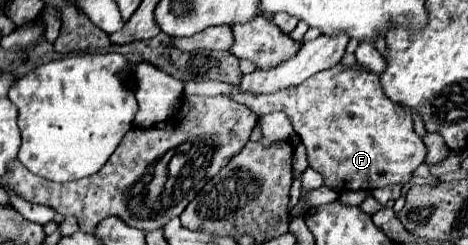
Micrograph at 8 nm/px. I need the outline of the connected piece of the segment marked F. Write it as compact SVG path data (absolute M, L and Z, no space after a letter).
M337 64L329 70L323 70L311 78L307 78L299 86L289 86L289 88L283 88L283 90L277 90L271 94L245 92L237 86L231 86L227 82L217 82L217 80L213 80L213 82L187 82L183 94L203 94L203 96L223 94L223 96L229 96L229 98L245 104L257 116L263 116L263 114L269 114L275 110L283 110L287 116L291 116L293 128L307 148L309 166L323 176L323 182L327 188L333 188L337 192L375 190L375 188L383 188L383 186L391 186L391 184L405 186L411 180L417 166L423 164L423 160L425 160L427 148L425 148L423 140L413 130L411 114L403 106L391 102L385 96L385 90L381 88L379 74L367 70L361 64L353 64L353 66Z

